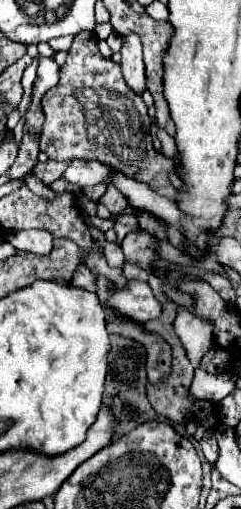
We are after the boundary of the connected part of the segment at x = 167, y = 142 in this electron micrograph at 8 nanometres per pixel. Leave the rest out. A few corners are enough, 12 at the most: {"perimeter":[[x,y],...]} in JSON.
{"perimeter":[[155,106],[148,108],[151,120],[158,128],[161,152],[169,158],[177,157],[174,137],[158,126],[154,116]]}

